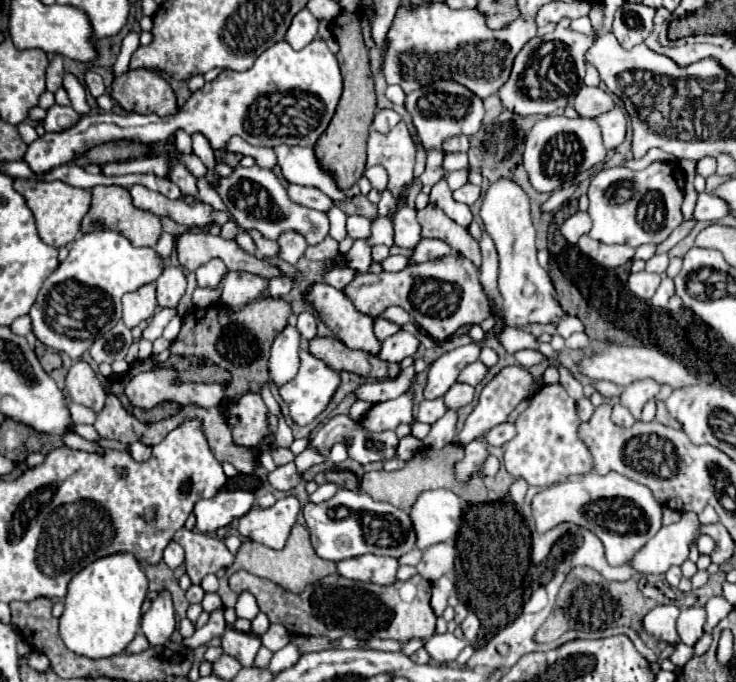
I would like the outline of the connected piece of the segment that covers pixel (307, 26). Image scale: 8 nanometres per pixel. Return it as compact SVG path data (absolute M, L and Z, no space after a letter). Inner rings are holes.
M302 9L294 15L284 39L292 49L302 49L308 43L312 43L312 39L316 39L316 35L318 35L316 17L308 9Z

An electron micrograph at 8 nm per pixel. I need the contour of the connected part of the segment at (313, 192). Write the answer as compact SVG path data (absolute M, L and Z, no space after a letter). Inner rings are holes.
M290 185L288 187L288 195L292 201L296 203L302 203L310 209L316 209L316 211L324 211L328 213L332 207L334 207L334 201L328 199L320 189L316 187L302 187L302 185Z

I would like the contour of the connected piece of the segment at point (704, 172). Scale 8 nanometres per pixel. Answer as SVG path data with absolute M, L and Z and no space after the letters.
M702 157L702 159L696 163L696 173L702 175L702 177L708 177L708 175L716 173L716 159L712 159L712 157Z

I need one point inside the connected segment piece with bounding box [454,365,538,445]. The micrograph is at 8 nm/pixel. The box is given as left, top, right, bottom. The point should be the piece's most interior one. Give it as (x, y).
(513, 384)

